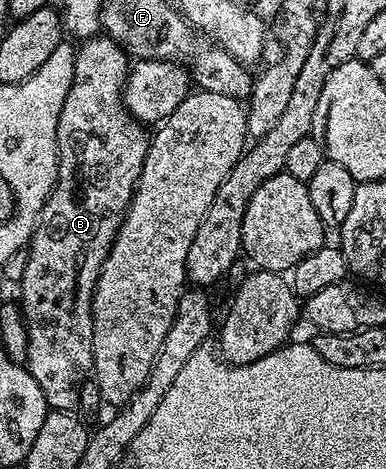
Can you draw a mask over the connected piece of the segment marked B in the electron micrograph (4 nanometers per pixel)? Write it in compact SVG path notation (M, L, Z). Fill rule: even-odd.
M100 33L94 39L88 39L78 44L75 52L75 68L73 69L73 85L69 85L69 93L65 97L65 105L61 107L61 117L57 121L57 149L59 150L59 179L51 196L45 201L45 205L39 214L39 220L35 226L35 232L31 235L31 242L28 246L29 259L26 262L24 276L17 284L19 295L23 298L21 310L23 319L27 322L27 357L25 366L27 372L41 385L41 393L45 393L45 401L52 411L75 411L79 405L79 390L85 381L83 375L83 359L77 352L85 347L85 333L93 329L93 317L91 316L91 302L95 286L99 280L101 269L105 265L105 257L121 229L123 219L127 216L127 210L131 204L131 198L135 192L135 186L141 175L141 169L145 165L147 156L147 145L149 142L149 131L144 124L127 112L127 106L123 103L123 86L127 83L129 74L129 56L122 47L108 39L106 34Z

